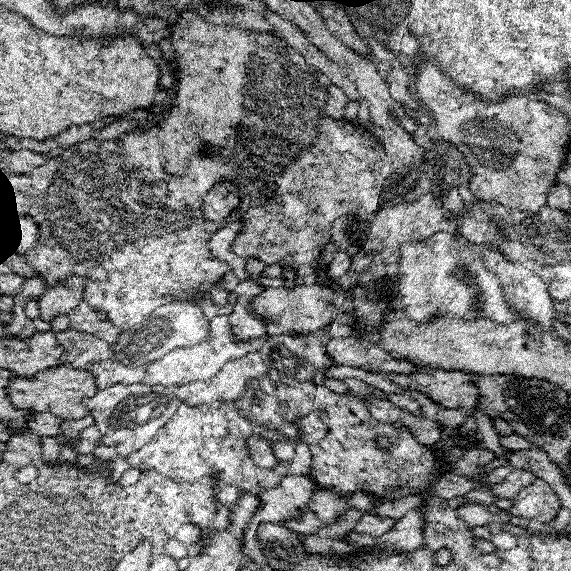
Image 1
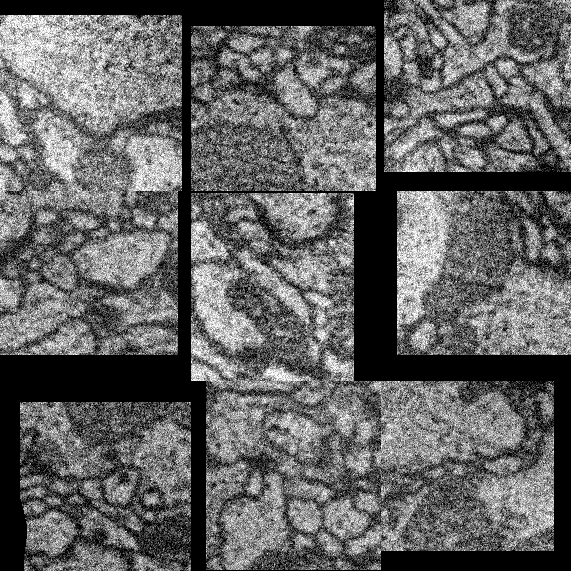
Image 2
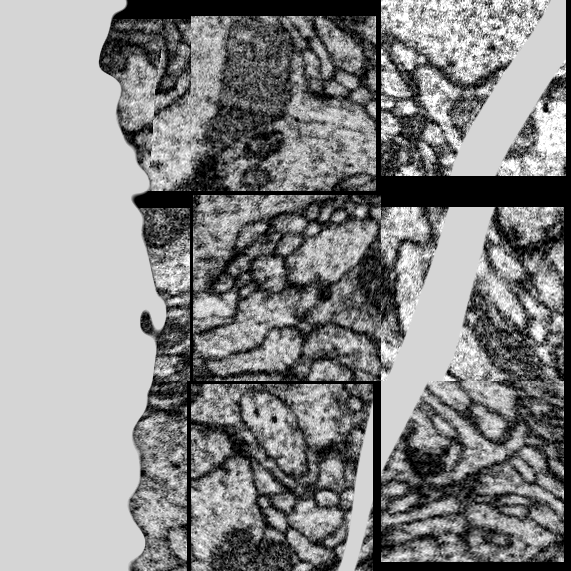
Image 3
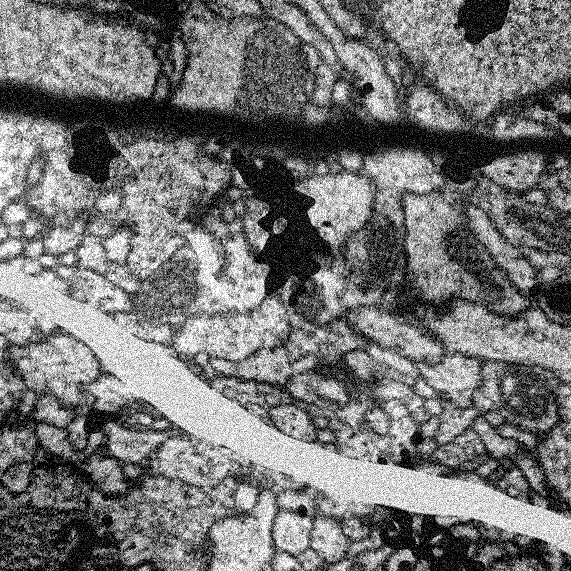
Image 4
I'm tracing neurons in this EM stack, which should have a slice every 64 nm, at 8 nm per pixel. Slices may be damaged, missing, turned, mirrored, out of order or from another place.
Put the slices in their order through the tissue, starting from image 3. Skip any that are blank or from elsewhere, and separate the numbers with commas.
3, 2, 4, 1

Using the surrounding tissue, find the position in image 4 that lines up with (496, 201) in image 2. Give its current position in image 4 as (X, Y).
(286, 34)

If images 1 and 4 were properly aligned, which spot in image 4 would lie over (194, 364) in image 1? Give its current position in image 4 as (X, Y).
(222, 339)

